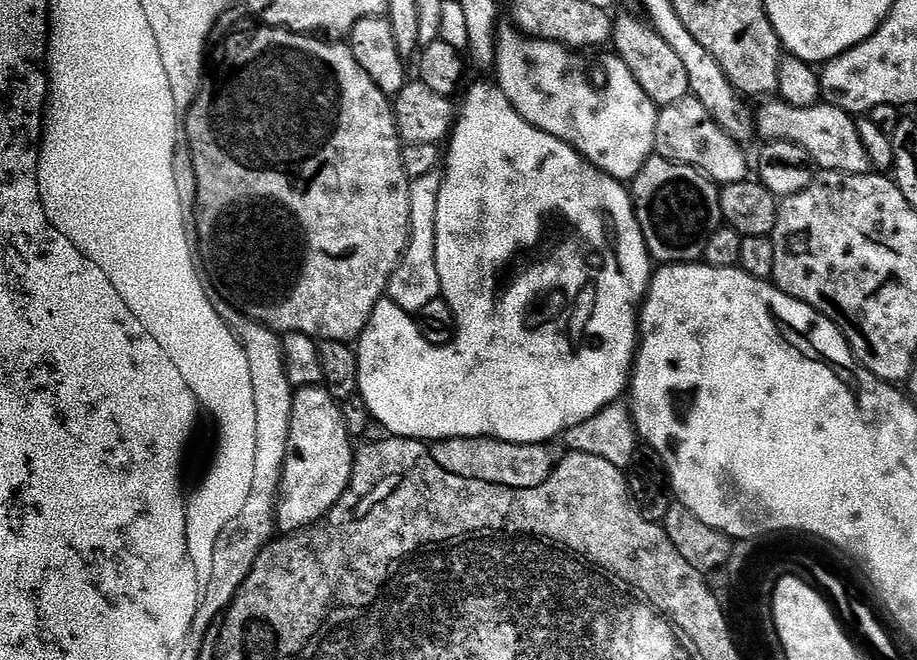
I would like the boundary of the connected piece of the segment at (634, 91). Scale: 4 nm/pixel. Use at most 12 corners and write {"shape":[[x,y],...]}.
{"shape":[[537,38],[499,91],[533,128],[630,182],[654,155],[658,106],[619,55],[608,85]]}

